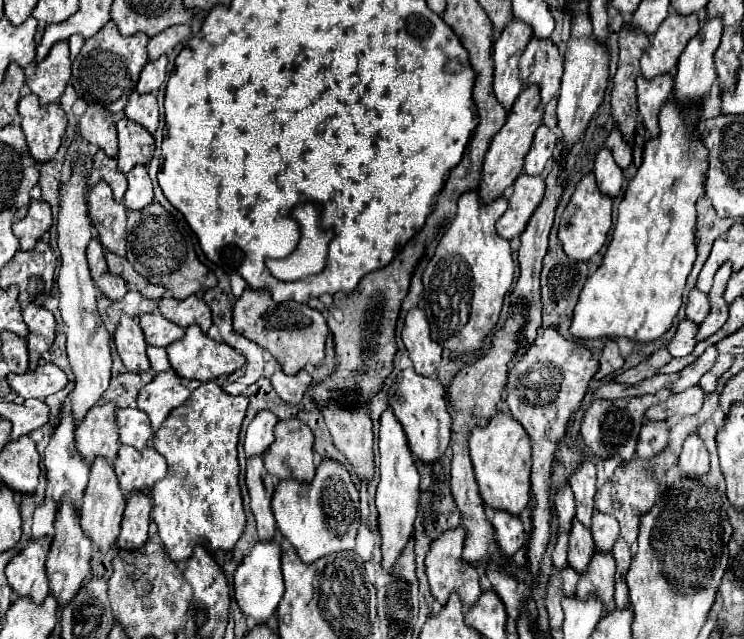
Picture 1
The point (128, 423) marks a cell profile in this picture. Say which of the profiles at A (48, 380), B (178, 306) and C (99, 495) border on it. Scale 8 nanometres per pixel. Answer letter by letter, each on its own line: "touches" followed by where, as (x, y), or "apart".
A: apart
B: apart
C: apart

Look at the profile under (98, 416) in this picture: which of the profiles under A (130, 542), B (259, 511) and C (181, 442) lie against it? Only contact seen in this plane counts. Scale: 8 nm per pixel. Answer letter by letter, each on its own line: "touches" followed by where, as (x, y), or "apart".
A: apart
B: apart
C: apart

